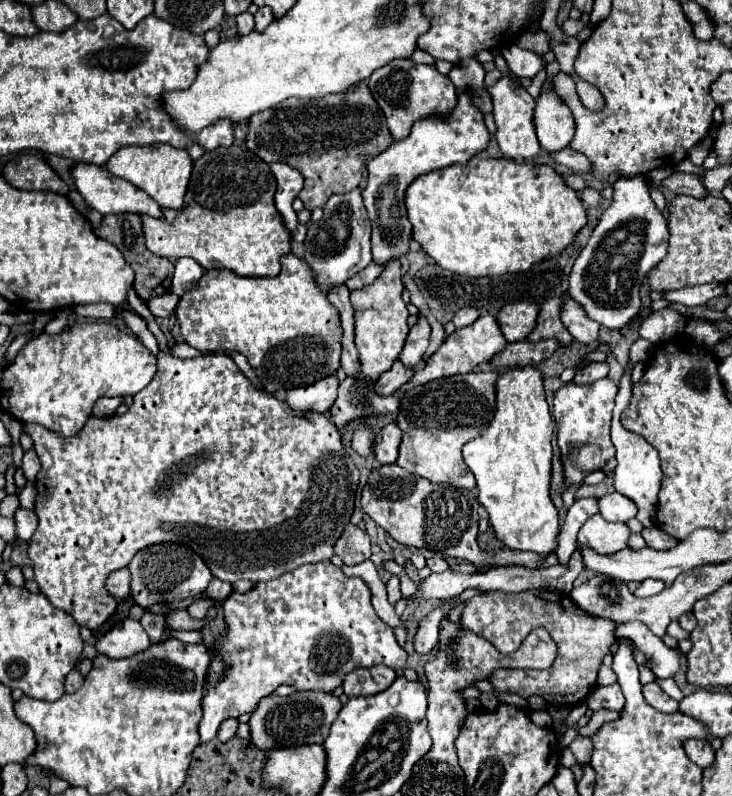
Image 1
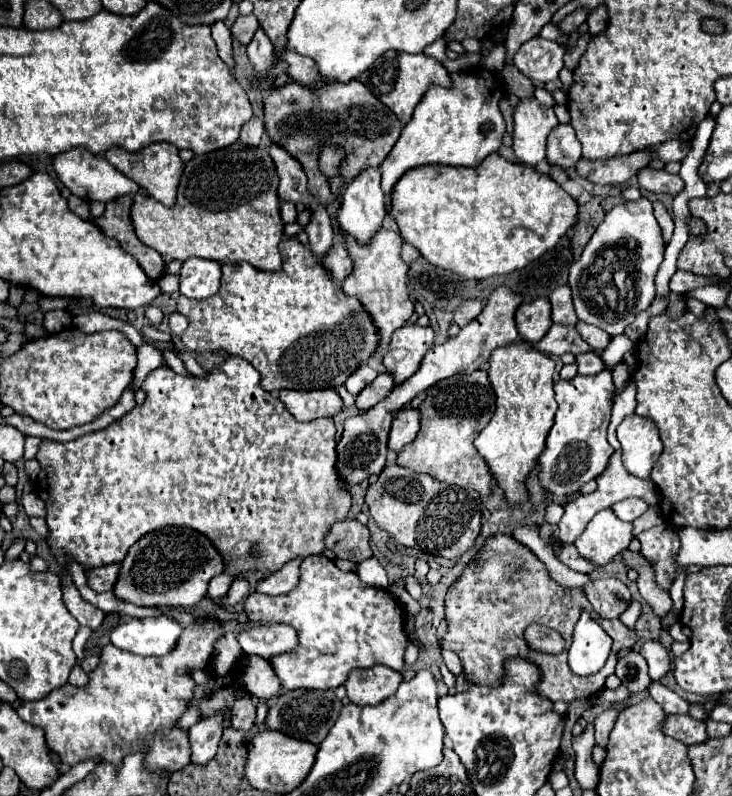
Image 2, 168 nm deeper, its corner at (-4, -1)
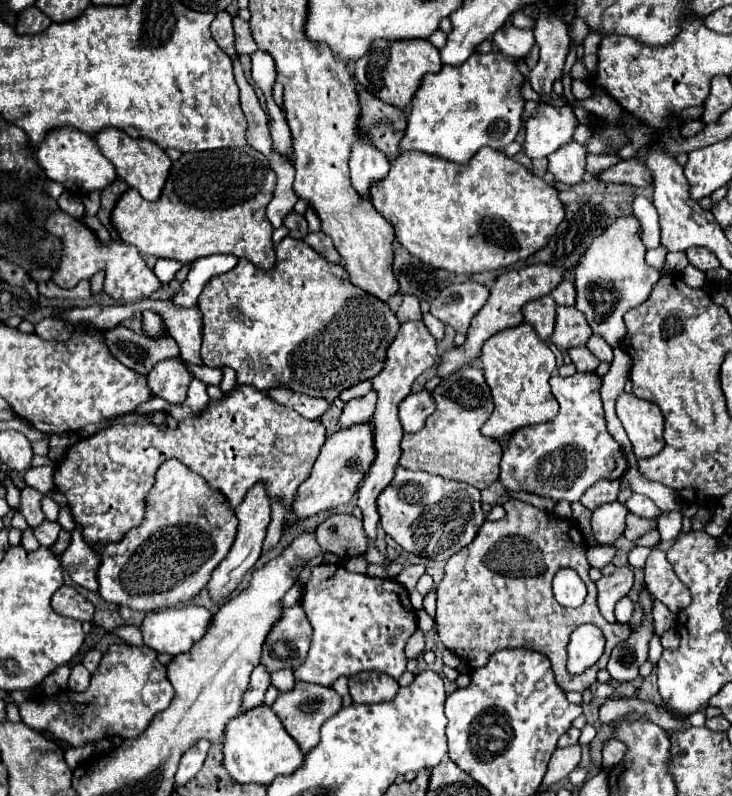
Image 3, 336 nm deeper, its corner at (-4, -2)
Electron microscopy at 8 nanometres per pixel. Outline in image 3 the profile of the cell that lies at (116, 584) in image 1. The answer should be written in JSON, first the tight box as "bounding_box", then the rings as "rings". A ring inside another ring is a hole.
{"bounding_box":[61,529,101,591],"rings":[[[79,529],[73,531],[71,545],[61,555],[61,565],[77,585],[81,585],[89,591],[99,591],[97,571],[101,565],[101,557],[95,549],[87,547],[87,543],[83,543]]]}

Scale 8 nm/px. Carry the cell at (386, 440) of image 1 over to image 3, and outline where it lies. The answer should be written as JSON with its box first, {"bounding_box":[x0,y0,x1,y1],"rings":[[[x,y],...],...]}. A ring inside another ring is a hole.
{"bounding_box":[399,393,435,433],"rings":[[[413,393],[399,403],[399,421],[405,433],[415,433],[425,425],[425,419],[435,411],[431,393]]]}

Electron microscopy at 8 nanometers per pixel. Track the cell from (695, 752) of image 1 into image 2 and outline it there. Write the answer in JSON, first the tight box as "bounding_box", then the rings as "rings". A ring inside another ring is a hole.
{"bounding_box":[663,714,709,746],"rings":[[[667,714],[663,722],[663,732],[687,746],[705,742],[709,738],[705,732],[705,722],[699,722],[689,714]]]}

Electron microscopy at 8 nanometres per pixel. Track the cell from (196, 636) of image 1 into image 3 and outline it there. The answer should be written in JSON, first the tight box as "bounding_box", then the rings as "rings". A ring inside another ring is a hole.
{"bounding_box":[139,605,213,655],"rings":[[[197,605],[169,607],[169,609],[159,609],[159,611],[145,615],[139,629],[141,629],[141,635],[143,635],[143,643],[149,649],[155,649],[157,653],[179,655],[183,651],[189,651],[205,635],[205,627],[211,621],[211,617],[213,617],[213,613],[209,609],[197,607]]]}

